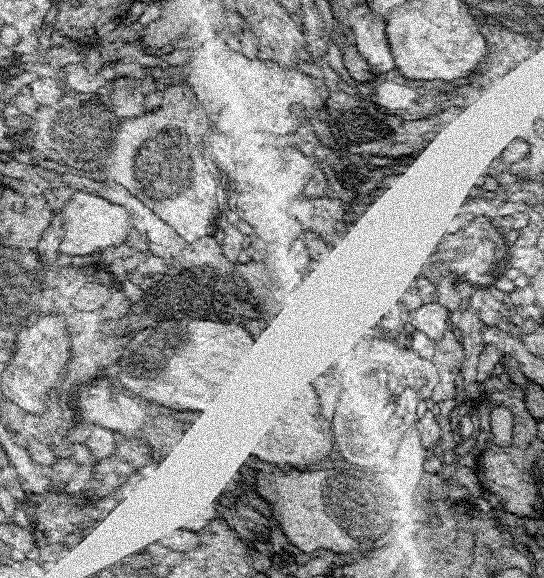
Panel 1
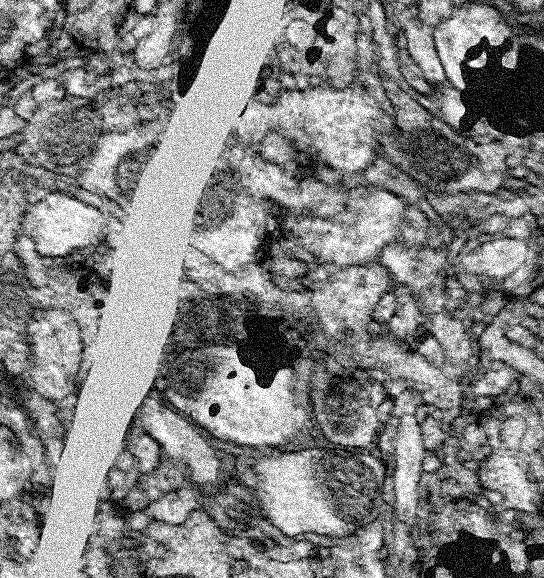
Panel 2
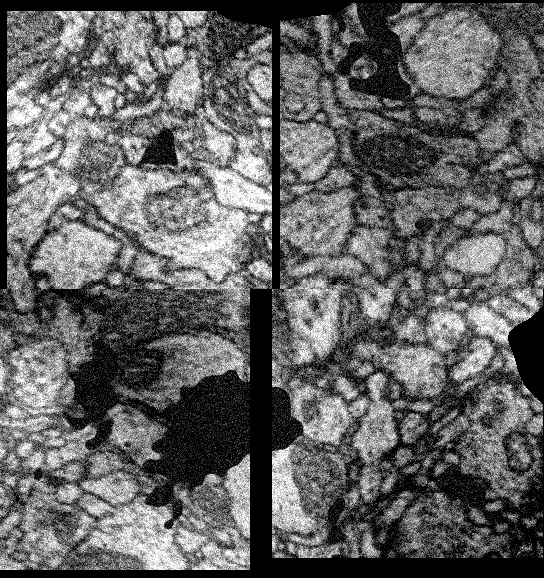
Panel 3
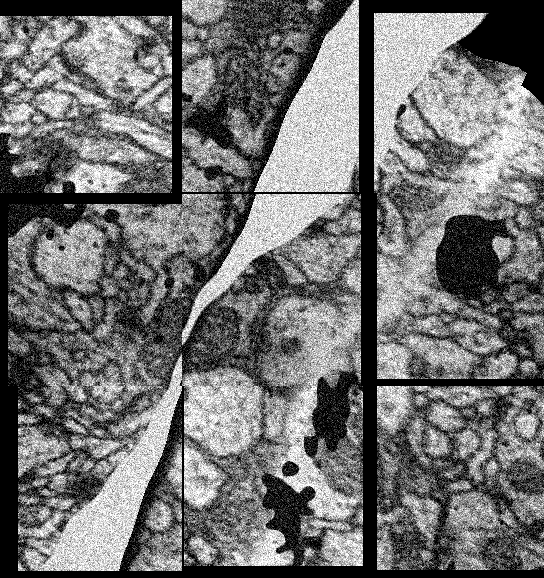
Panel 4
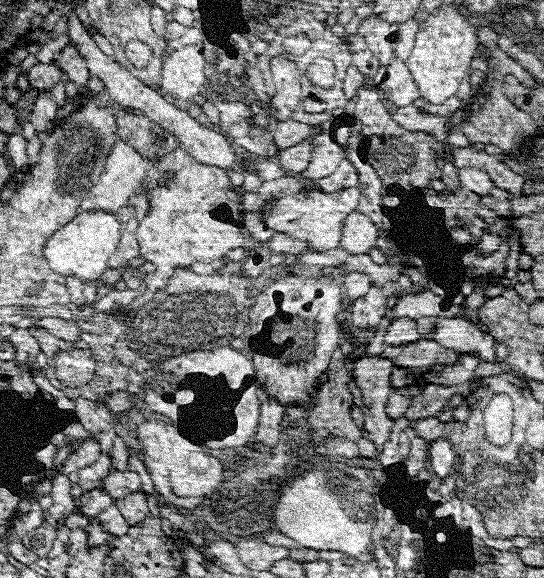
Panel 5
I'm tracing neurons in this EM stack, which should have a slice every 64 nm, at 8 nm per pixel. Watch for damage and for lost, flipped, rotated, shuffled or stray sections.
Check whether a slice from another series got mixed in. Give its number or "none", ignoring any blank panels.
none

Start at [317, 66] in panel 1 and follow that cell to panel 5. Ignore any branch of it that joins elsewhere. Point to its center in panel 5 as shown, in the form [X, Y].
[406, 160]

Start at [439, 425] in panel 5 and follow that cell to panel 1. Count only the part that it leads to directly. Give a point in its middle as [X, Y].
[429, 430]

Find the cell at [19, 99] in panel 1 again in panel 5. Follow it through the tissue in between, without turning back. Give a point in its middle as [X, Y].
[46, 110]

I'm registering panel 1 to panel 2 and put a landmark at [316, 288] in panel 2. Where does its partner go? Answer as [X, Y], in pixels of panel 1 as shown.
[258, 258]

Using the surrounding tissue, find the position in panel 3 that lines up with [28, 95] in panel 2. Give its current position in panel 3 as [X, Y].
[65, 108]

